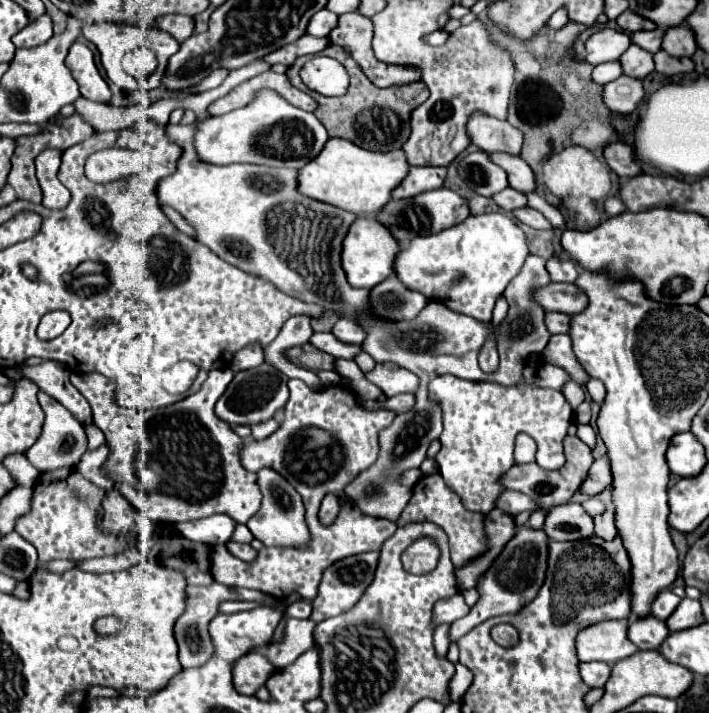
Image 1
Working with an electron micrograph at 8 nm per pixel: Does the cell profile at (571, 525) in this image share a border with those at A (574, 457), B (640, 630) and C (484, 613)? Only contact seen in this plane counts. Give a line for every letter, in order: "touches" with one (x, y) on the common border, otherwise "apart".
A: touches (558, 505)
B: apart
C: touches (546, 533)

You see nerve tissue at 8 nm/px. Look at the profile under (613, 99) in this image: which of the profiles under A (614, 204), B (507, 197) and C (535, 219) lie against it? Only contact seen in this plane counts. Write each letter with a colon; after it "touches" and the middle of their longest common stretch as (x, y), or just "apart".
A: apart
B: apart
C: apart

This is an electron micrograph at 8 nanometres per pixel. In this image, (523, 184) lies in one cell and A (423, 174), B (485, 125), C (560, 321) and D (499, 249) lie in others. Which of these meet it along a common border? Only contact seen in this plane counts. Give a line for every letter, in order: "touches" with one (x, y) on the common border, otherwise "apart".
A: apart
B: touches (504, 153)
C: apart
D: apart

